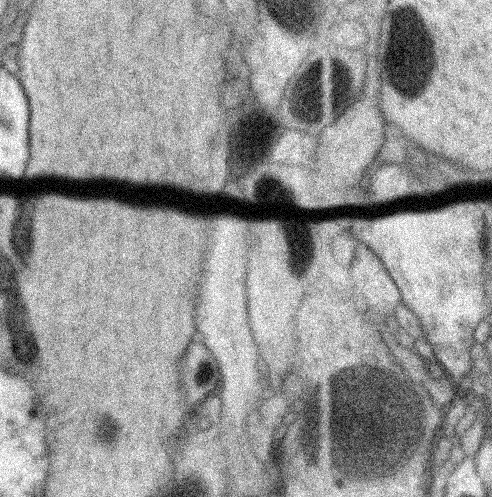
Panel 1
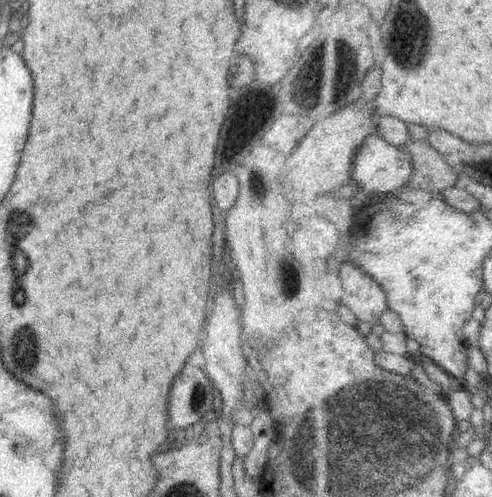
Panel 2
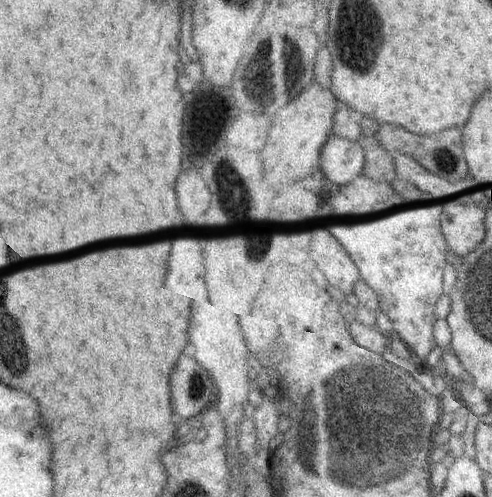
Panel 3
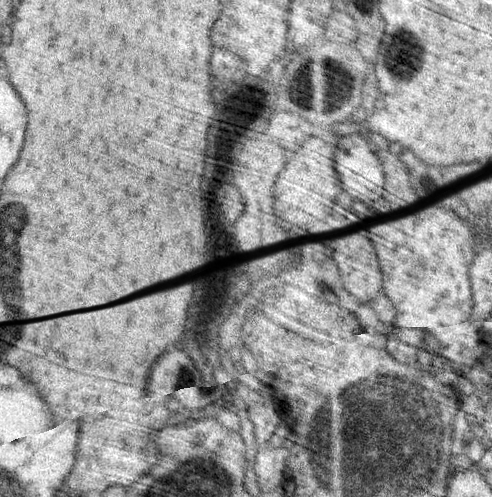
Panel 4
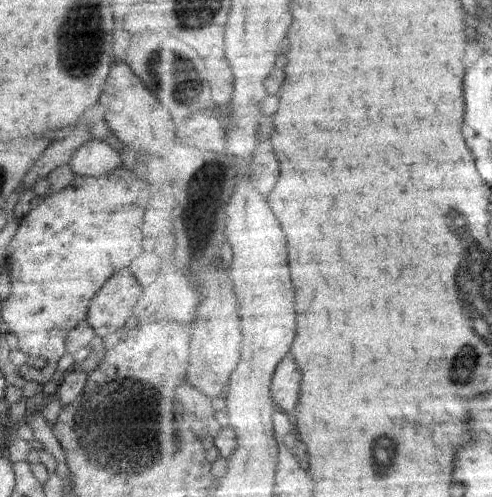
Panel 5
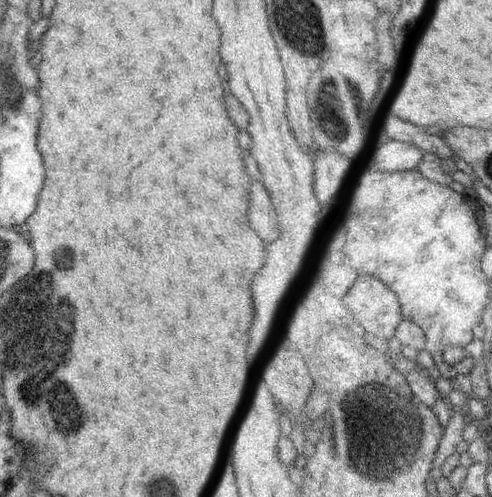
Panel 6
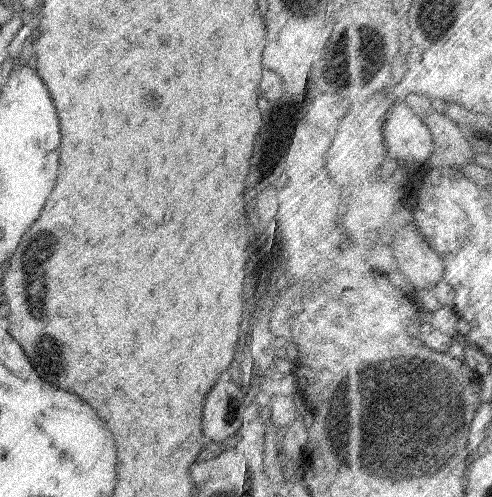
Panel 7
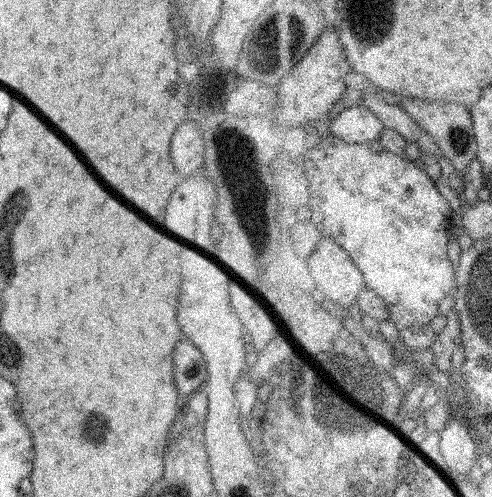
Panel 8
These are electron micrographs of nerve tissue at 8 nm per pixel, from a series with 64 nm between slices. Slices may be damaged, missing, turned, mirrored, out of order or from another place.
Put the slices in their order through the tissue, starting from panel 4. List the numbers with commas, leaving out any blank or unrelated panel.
4, 7, 2, 3, 1, 8, 5, 6

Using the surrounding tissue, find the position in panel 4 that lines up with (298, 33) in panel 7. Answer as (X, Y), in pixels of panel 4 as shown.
(258, 16)

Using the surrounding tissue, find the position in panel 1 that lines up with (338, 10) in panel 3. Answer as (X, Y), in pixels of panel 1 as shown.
(390, 31)

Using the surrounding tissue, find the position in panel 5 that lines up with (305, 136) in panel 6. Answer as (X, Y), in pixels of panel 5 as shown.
(217, 97)

